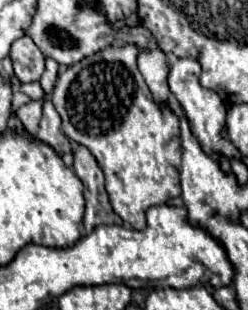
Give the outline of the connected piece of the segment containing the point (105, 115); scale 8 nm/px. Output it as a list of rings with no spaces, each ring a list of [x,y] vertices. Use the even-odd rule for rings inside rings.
[[[109,45],[77,65],[67,67],[55,83],[51,101],[61,117],[61,131],[85,145],[99,161],[105,173],[105,187],[113,205],[113,211],[129,223],[133,229],[145,229],[145,211],[153,205],[163,205],[181,195],[179,167],[181,167],[181,141],[179,141],[179,117],[165,103],[157,103],[145,85],[139,69],[137,45]]]

